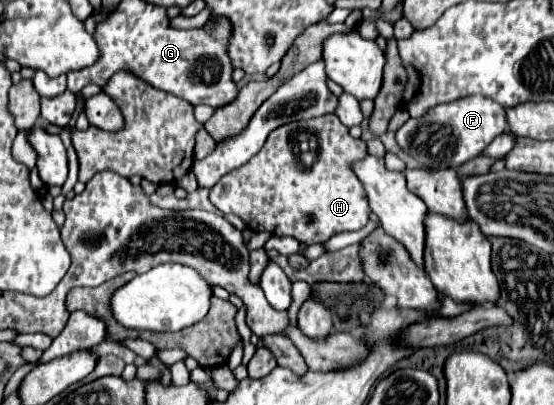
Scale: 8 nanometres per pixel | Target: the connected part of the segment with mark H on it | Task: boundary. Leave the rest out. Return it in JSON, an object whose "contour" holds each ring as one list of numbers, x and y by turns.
{"contour":[[323,115,309,121,289,123,273,131,267,137,263,149,245,167,239,167,225,175,211,189,211,203,227,213,239,215,253,233,267,231,271,235,289,235,305,245,325,243,329,237,341,231,359,231,367,225,371,207,361,187,359,179,349,169,349,163,363,159,367,155,367,145,363,139,353,139,349,129,339,121,337,115]]}

